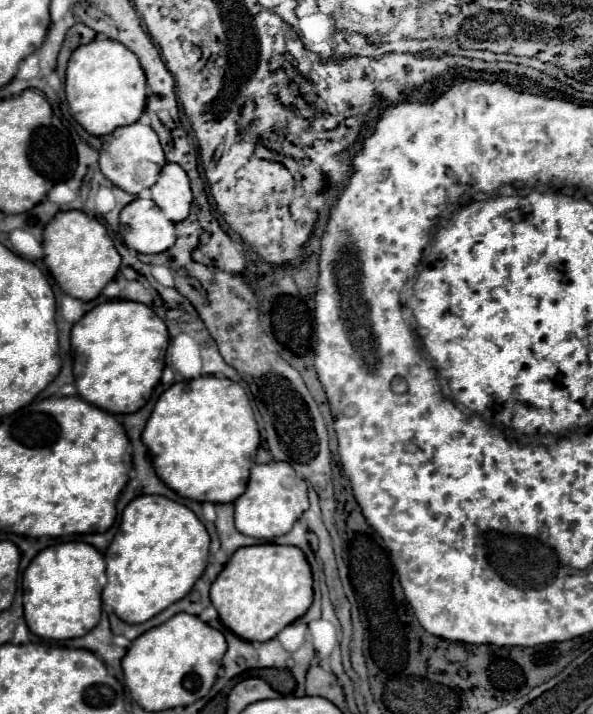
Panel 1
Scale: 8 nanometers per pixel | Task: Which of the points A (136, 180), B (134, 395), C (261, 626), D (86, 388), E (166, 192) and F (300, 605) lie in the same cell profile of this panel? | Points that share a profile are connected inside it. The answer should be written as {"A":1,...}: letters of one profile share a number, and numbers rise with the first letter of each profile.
{"A":1,"B":2,"C":3,"D":2,"E":4,"F":3}

